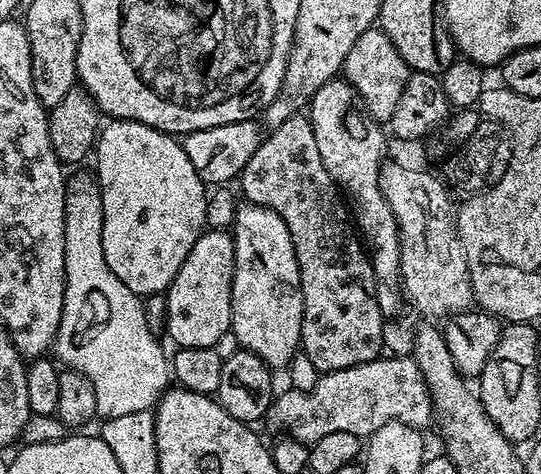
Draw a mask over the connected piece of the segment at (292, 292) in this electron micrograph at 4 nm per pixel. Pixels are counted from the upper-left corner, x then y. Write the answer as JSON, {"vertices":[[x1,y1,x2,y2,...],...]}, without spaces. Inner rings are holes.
{"vertices":[[250,203,240,204,235,224,233,226,233,236,235,239,235,270,233,271,233,287,231,288,231,333,239,340,239,348,247,349,253,355,257,355,272,371,286,370,287,364,293,359,295,353,300,352,303,336,301,335,301,319,303,318,303,292,301,291,301,275,299,274,299,264,297,255,293,247,293,239,289,235,289,227,285,227,285,219,277,215,269,207,261,207]]}

